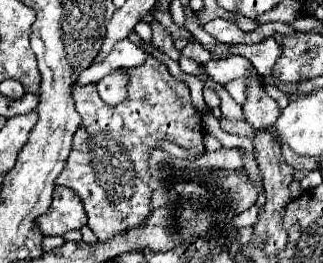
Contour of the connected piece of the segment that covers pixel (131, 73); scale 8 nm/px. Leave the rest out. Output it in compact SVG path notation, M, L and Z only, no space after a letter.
M147 57L145 63L125 69L125 73L129 77L127 99L115 107L101 101L95 83L73 87L75 107L83 121L75 133L67 165L55 179L55 185L69 187L83 199L89 217L87 225L97 239L111 239L119 231L139 227L151 215L149 153L157 141L169 137L191 153L205 151L203 117L191 103L189 87L183 81L175 79L155 57Z

